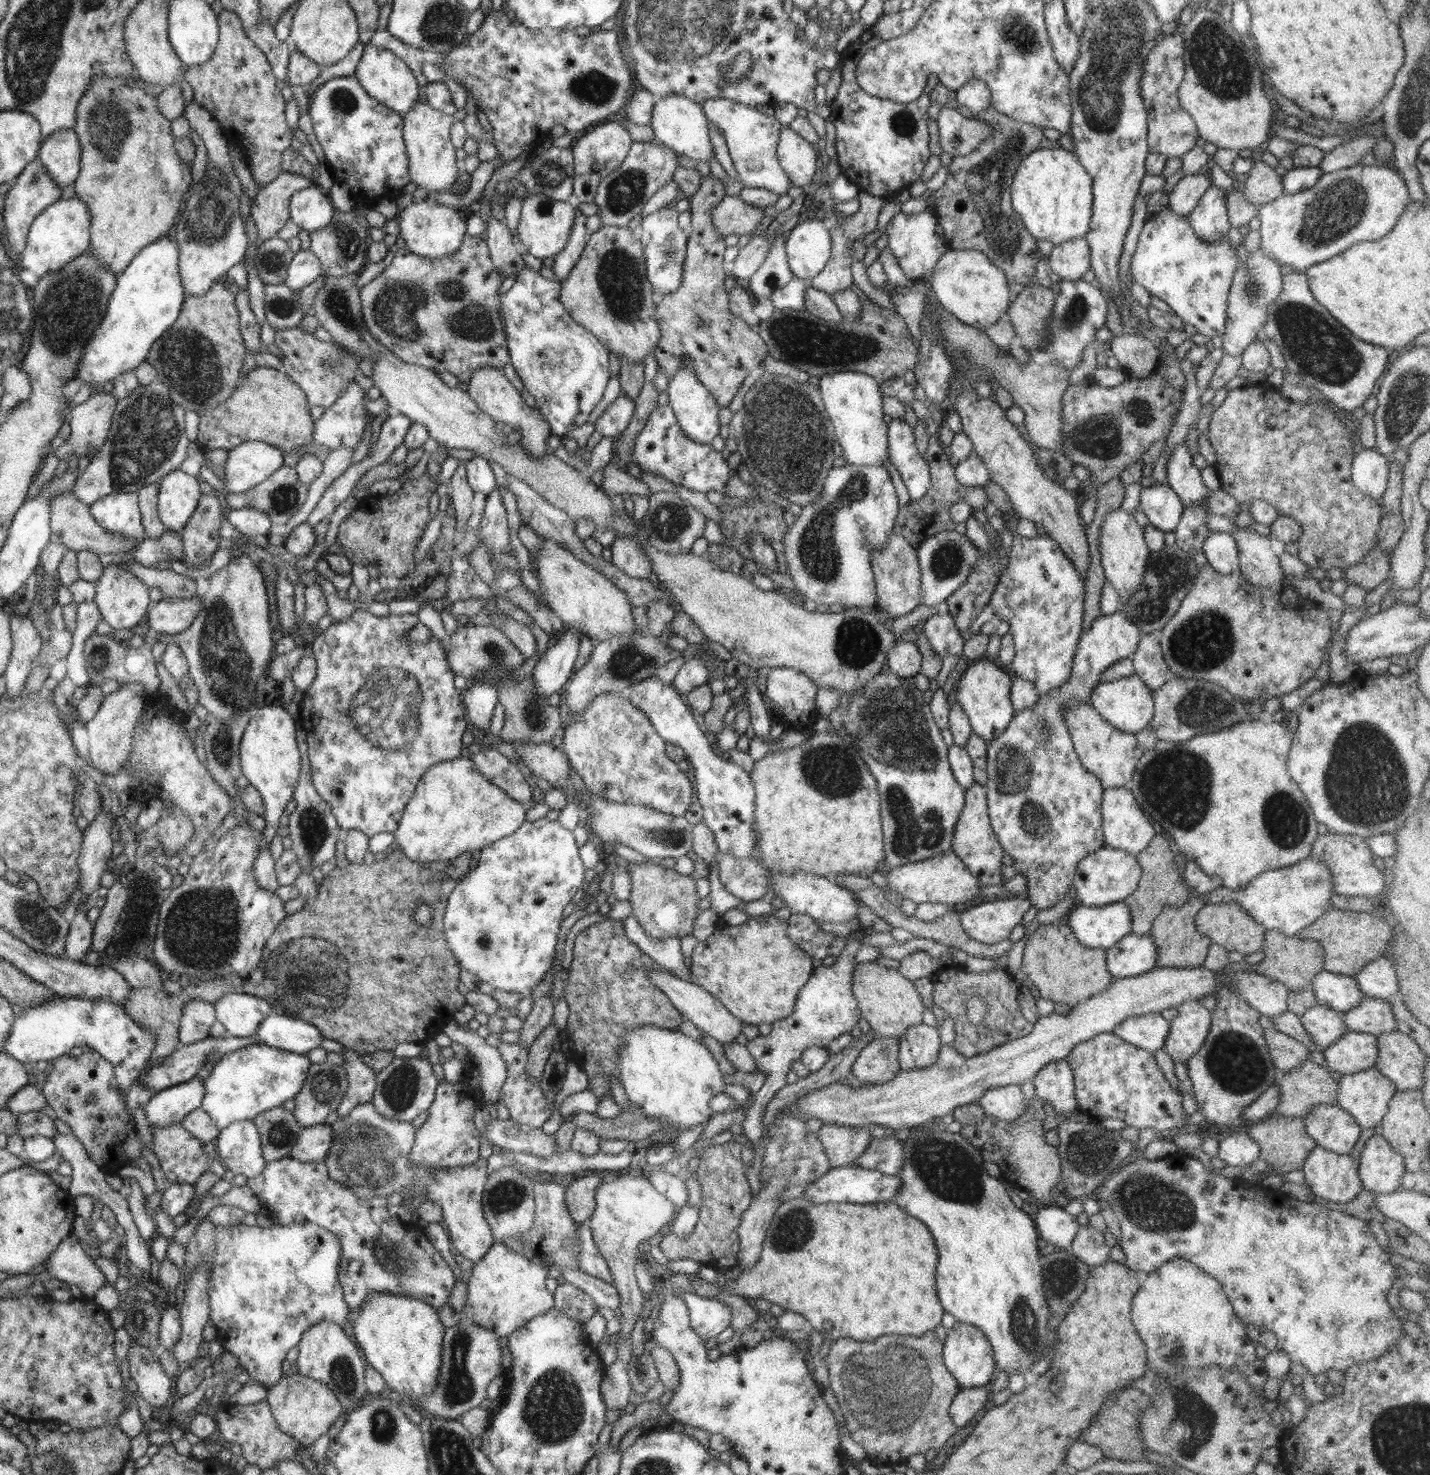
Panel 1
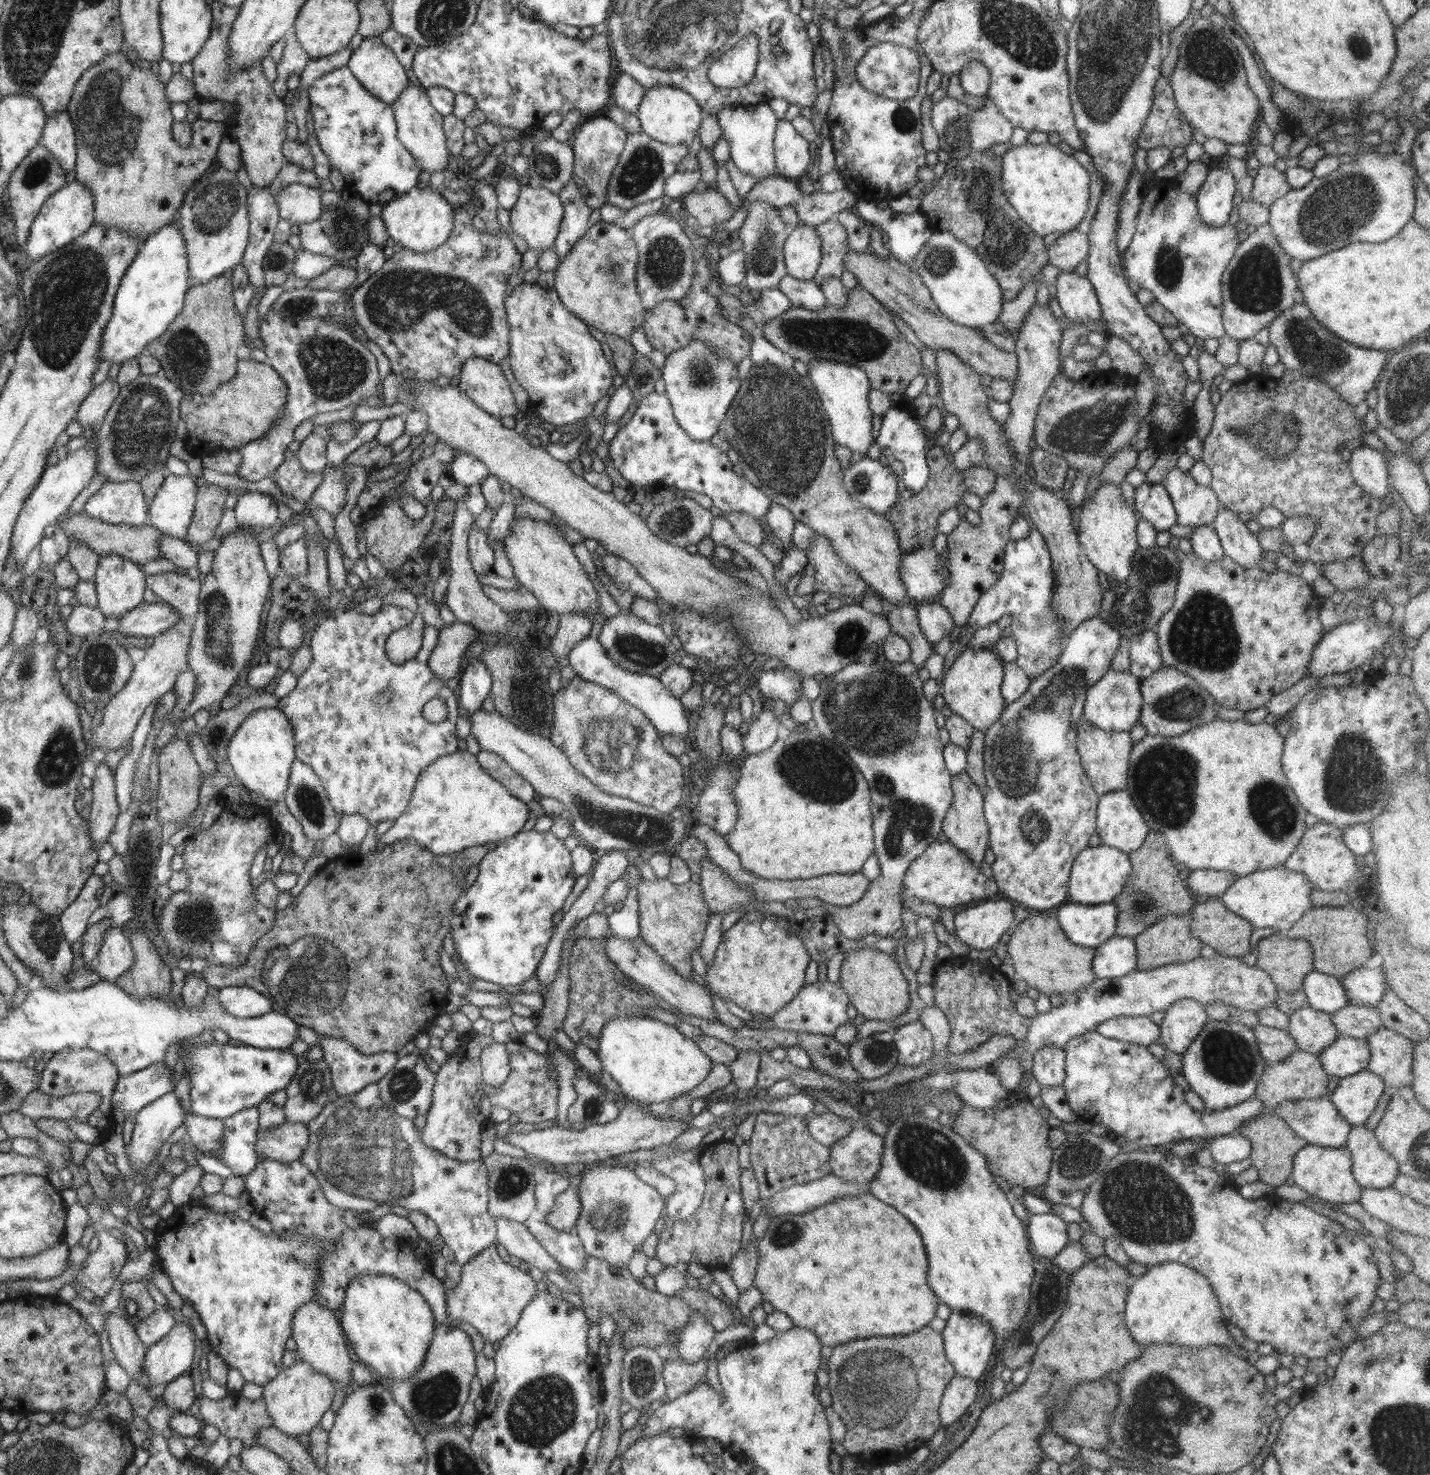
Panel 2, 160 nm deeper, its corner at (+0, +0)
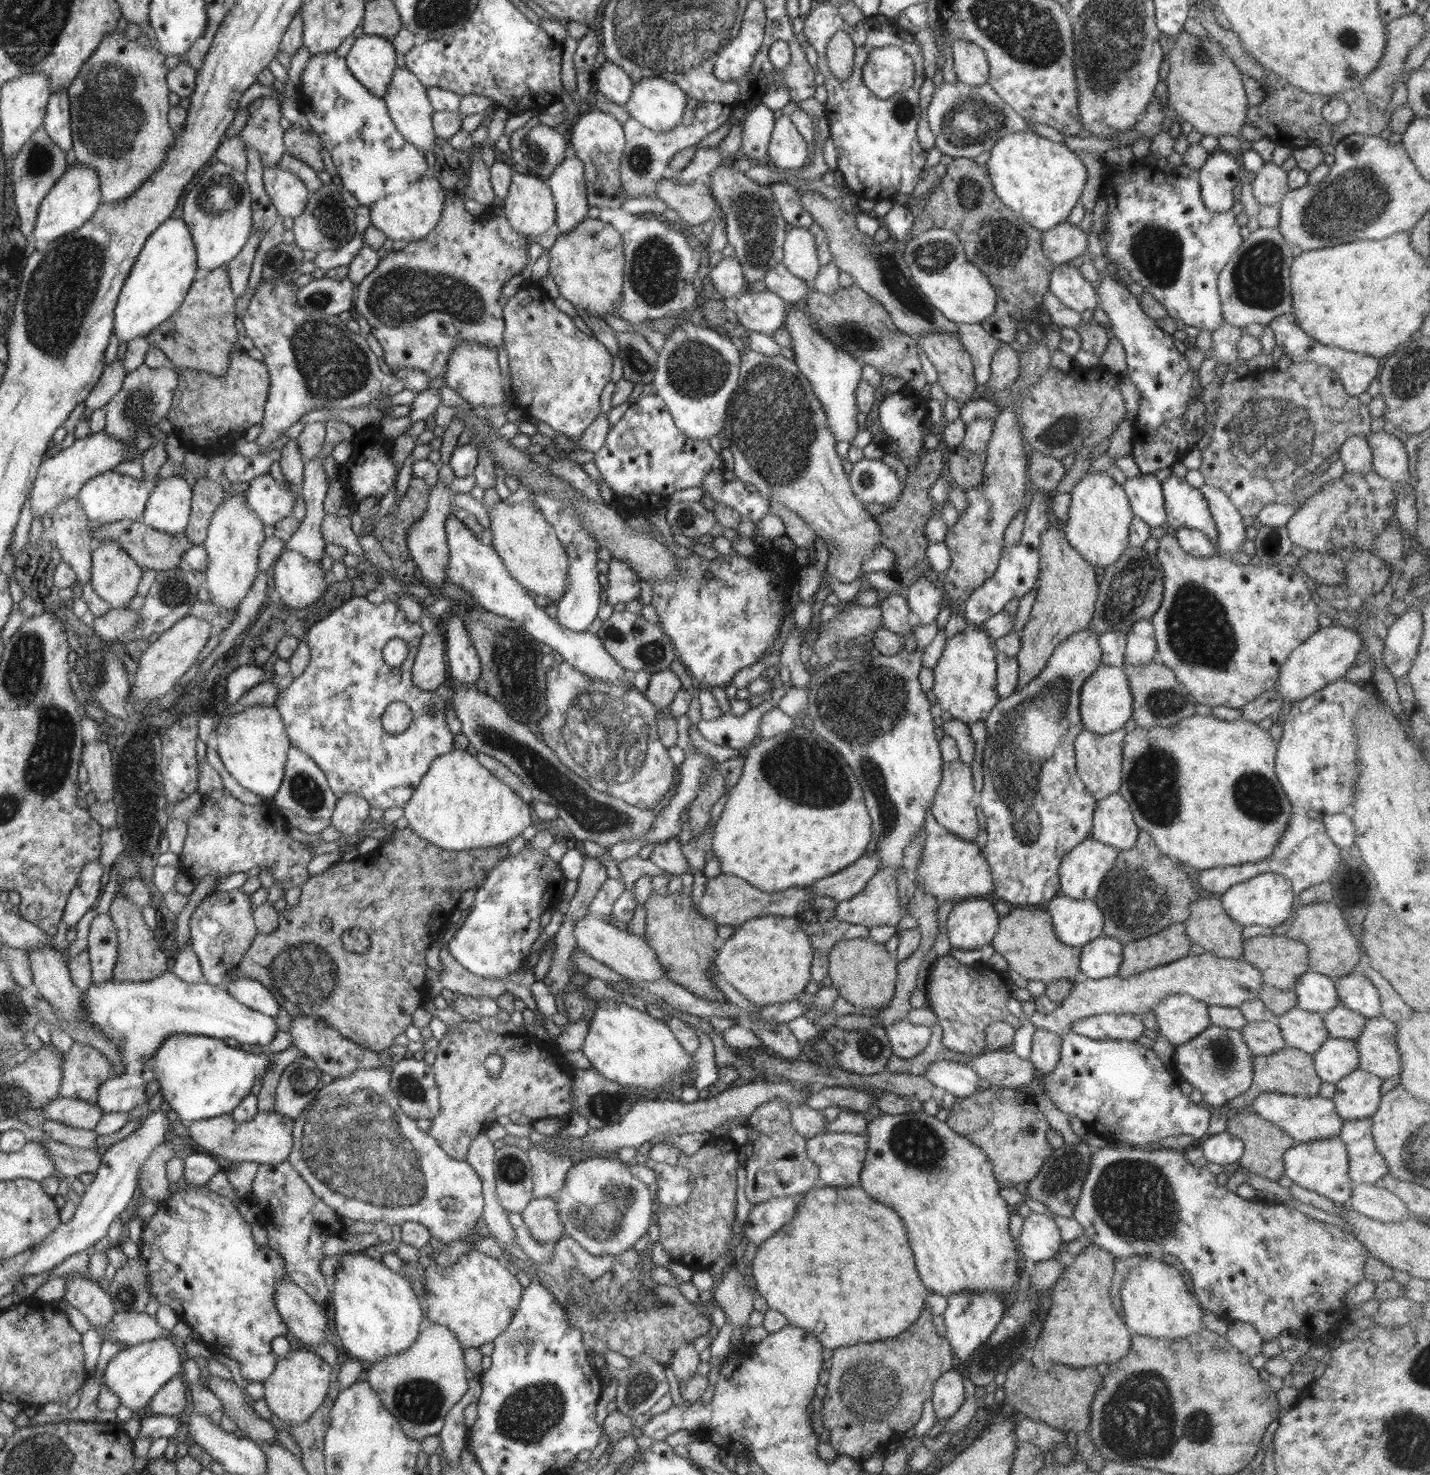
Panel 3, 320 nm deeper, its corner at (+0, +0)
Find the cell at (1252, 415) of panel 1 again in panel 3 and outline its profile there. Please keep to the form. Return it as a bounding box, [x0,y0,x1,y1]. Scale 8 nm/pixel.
[1199,362,1372,517]

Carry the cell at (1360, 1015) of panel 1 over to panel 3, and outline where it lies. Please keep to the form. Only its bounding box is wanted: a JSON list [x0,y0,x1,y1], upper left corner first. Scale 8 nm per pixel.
[1320,1005,1366,1040]

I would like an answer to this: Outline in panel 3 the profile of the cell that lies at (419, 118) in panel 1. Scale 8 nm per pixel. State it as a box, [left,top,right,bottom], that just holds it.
[383,67,435,154]

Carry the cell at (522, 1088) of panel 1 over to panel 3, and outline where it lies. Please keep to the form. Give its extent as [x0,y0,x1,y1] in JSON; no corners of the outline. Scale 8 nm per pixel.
[427,1019,572,1161]

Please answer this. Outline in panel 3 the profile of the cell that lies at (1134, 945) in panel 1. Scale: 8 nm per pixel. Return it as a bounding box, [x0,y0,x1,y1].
[1080,936,1123,978]

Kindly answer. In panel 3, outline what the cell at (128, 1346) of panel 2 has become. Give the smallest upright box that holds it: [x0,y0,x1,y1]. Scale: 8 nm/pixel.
[63,1276,116,1328]

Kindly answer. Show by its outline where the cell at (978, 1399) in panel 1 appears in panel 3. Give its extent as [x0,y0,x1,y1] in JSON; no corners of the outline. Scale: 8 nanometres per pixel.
[931,1368,964,1421]

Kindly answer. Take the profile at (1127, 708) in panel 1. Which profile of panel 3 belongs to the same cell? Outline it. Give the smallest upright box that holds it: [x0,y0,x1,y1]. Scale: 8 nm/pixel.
[1079,664,1133,734]

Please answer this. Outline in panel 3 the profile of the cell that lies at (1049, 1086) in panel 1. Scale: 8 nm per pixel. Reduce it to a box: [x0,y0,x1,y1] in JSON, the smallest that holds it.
[1029,1029,1062,1075]

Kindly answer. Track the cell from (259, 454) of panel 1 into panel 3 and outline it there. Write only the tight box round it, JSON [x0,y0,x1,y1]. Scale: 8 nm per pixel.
[240,279,405,448]

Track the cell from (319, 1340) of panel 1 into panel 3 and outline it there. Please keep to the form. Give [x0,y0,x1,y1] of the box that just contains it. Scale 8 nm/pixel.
[276,1277,330,1350]

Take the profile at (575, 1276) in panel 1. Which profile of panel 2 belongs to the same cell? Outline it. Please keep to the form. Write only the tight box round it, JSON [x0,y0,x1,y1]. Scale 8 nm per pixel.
[495,1218,566,1276]

